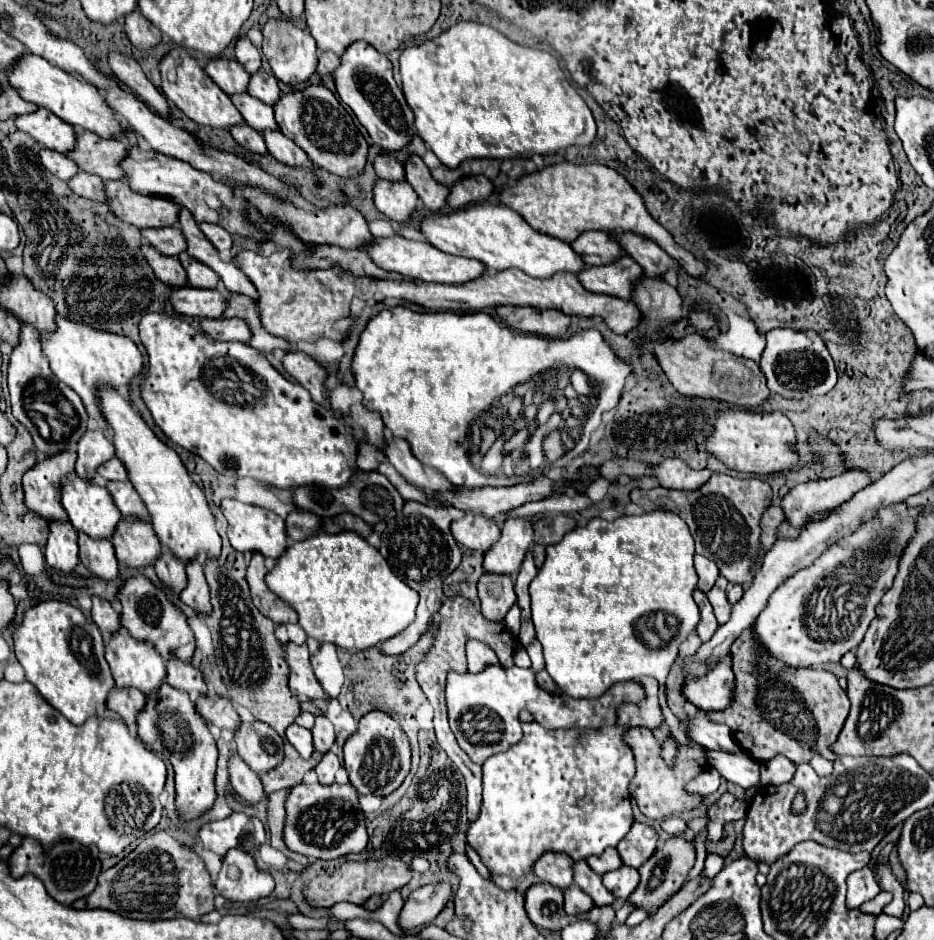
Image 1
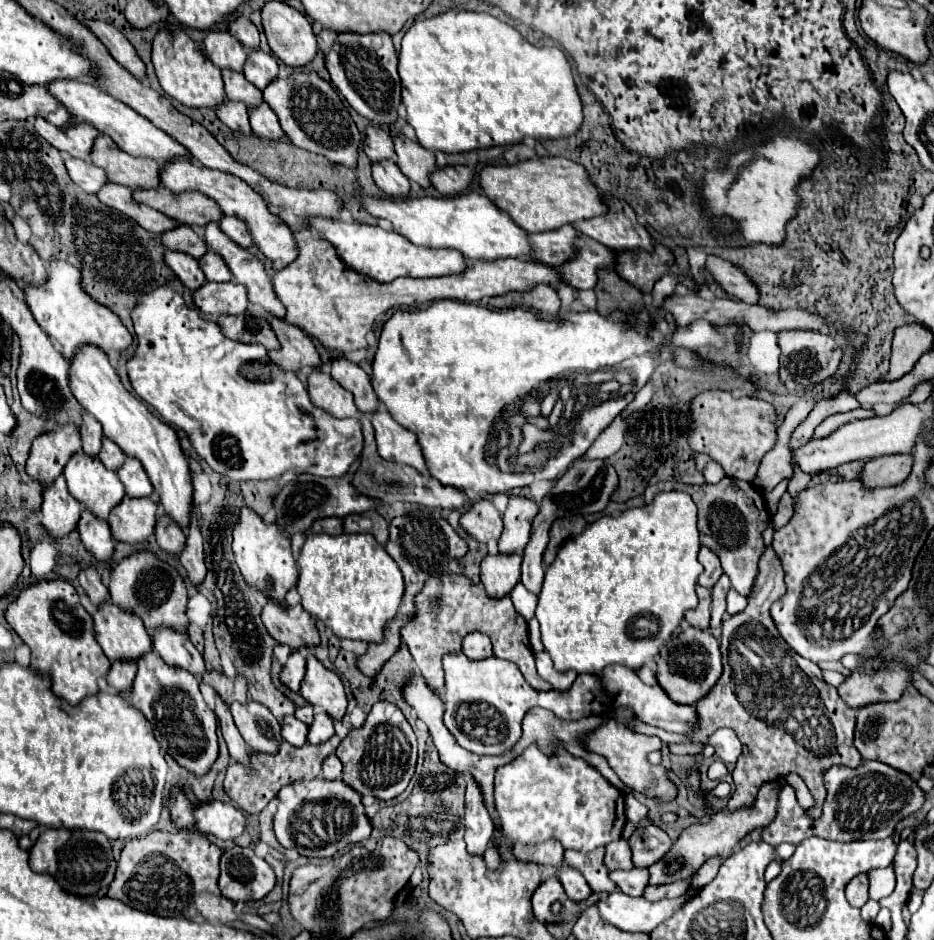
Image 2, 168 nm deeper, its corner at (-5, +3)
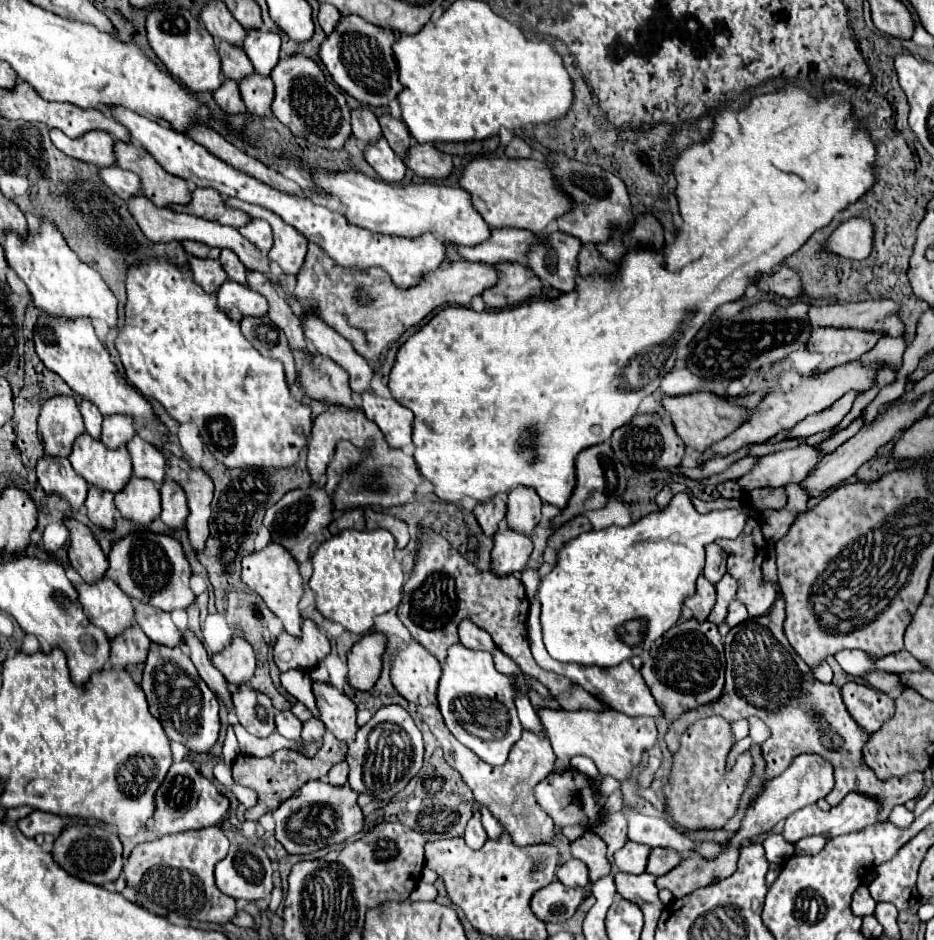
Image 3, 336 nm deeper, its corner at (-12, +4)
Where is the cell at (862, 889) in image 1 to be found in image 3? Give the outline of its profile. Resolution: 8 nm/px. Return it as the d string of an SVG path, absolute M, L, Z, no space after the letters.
M859 885L859 889L855 889L851 899L851 913L855 913L857 917L865 917L873 915L873 911L875 911L875 901L869 895L869 889L865 885Z

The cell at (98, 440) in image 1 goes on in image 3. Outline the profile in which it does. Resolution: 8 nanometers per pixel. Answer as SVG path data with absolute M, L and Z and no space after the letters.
M81 401L79 409L81 409L83 421L85 421L87 433L89 433L91 437L99 439L99 437L101 437L101 421L103 421L103 415L99 413L99 409L97 409L91 401Z

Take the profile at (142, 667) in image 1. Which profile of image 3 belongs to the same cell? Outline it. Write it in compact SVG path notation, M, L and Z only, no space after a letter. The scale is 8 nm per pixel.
M109 577L75 585L75 589L83 613L93 625L101 627L107 637L115 637L133 625L133 603Z

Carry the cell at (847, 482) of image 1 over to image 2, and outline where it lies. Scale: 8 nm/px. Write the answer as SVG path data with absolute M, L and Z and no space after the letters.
M892 454L892 456L878 456L868 460L860 470L860 482L868 482L868 486L896 486L908 478L912 470L912 456L906 454Z

